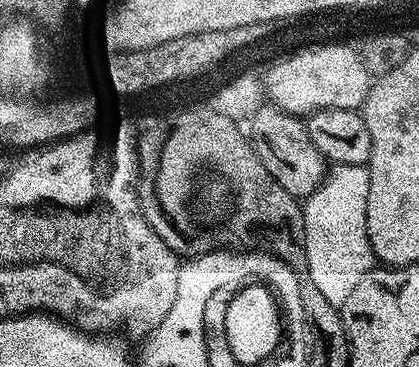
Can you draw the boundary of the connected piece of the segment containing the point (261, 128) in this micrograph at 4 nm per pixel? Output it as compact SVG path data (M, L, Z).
M266 110L258 114L255 122L258 131L258 158L268 168L268 172L293 198L305 200L317 192L318 187L326 181L328 163L326 157L312 144L306 123L303 119L294 118L286 113L273 113Z

